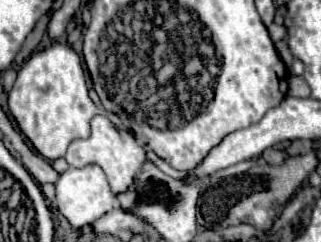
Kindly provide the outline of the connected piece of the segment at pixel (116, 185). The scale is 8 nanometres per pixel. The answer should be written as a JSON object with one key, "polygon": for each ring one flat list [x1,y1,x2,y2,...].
{"polygon":[[98,114,90,120,90,126,92,126,92,134,90,138,86,140,76,140,68,146,68,152,66,152,66,162,74,168,84,168,88,164,98,164,104,174,108,176,108,182,110,182,110,188,114,194,120,194,120,192,126,192,132,184,132,180,136,180,136,176,140,174,140,168,144,166,144,162,148,162,148,156,146,156,146,150,138,144,138,140,126,132,126,130,118,130,104,114]]}

